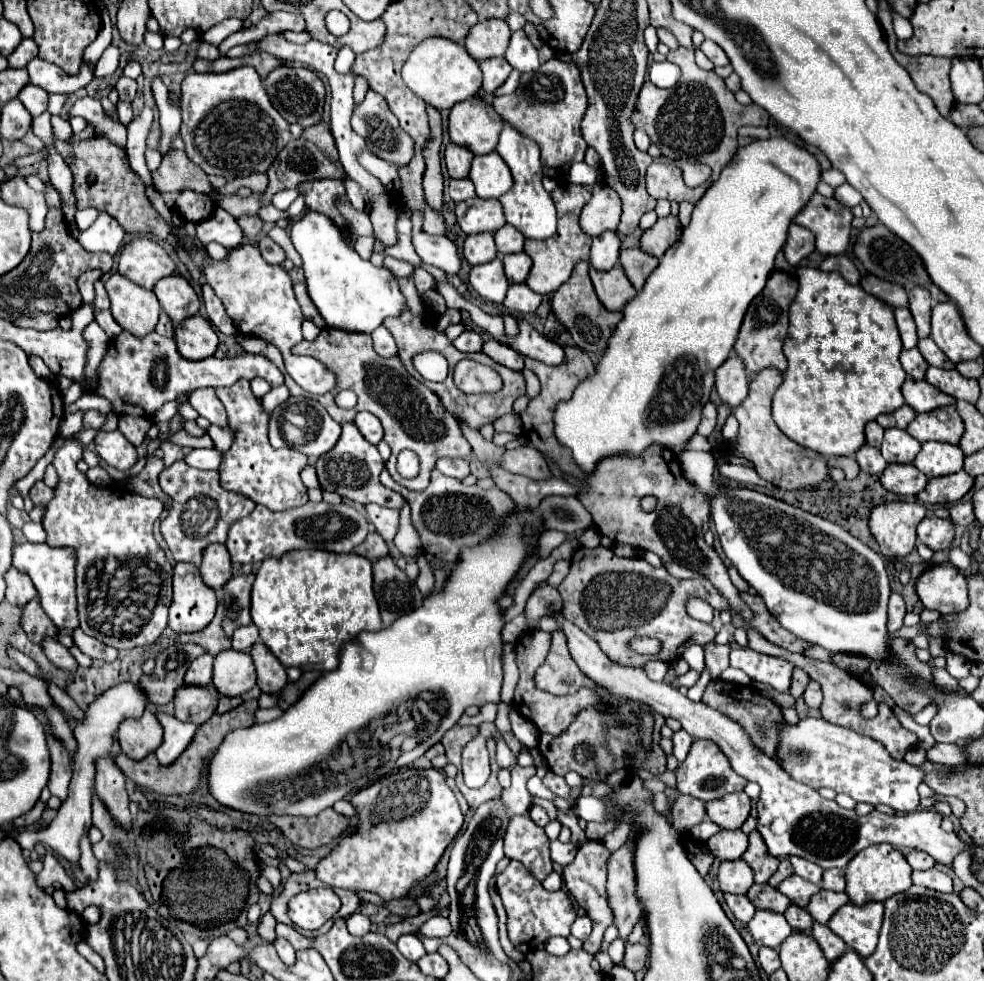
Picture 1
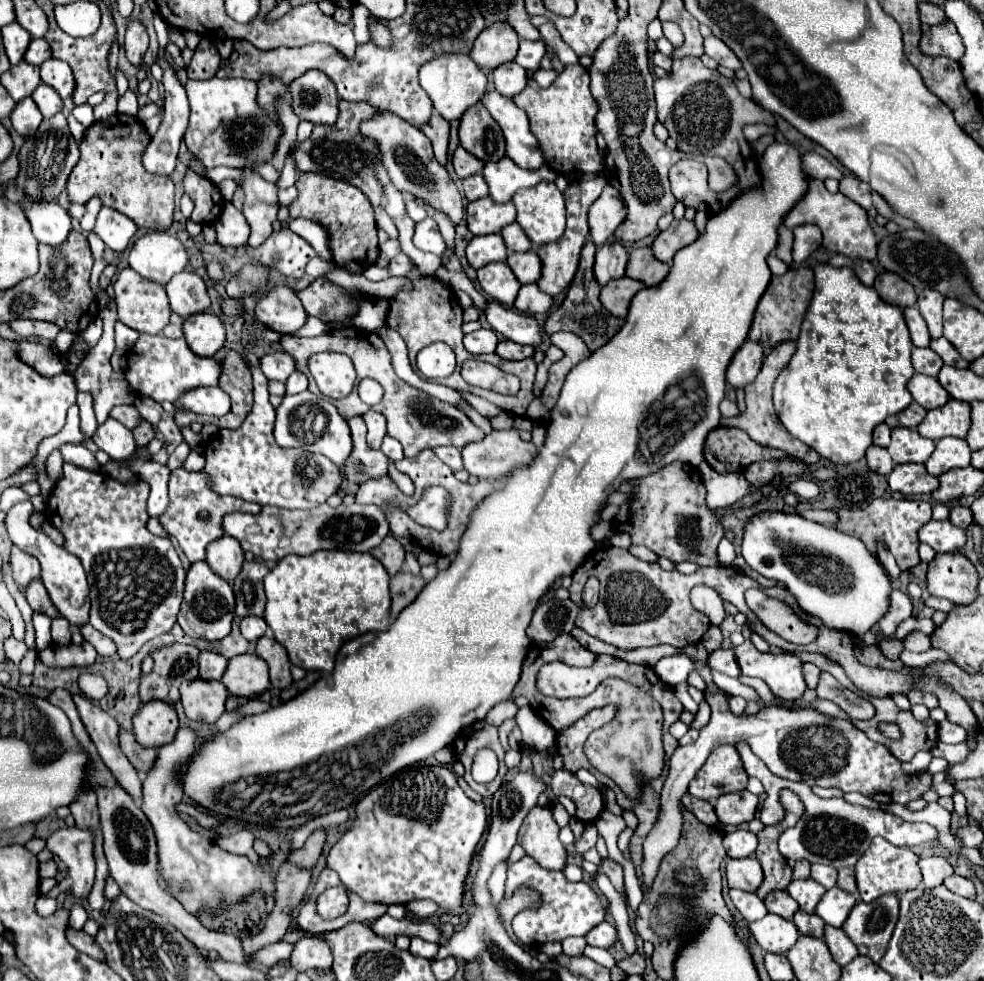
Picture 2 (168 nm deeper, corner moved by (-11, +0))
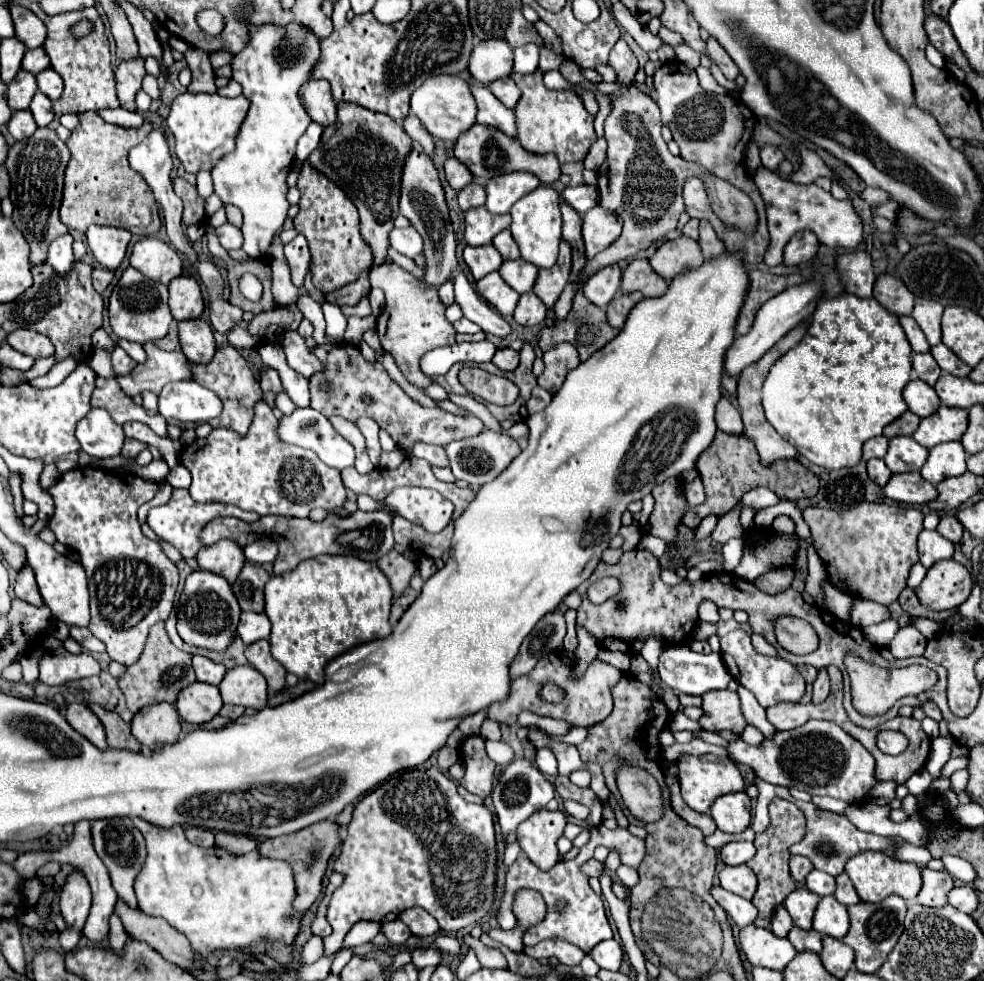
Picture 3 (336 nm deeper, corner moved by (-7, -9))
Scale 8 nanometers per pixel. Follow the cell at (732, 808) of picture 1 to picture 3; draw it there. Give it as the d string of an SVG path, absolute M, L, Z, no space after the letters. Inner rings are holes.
M744 791L728 793L724 797L718 797L712 803L710 815L716 821L720 831L724 831L724 833L740 833L750 825L752 801Z

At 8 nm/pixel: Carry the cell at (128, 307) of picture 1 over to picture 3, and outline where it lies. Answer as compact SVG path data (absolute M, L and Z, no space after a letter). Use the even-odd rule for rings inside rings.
M128 267L122 273L120 281L116 283L110 295L108 315L110 315L110 327L118 339L136 341L142 345L148 341L162 339L168 333L170 323L174 321L168 309L168 287L164 283L154 283L134 267Z

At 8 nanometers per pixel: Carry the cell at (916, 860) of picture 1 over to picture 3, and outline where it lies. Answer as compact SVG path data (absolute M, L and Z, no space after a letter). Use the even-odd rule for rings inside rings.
M922 869L922 879L924 885L916 897L916 901L924 907L944 907L948 905L948 891L954 887L952 875L946 871L932 871L932 869Z

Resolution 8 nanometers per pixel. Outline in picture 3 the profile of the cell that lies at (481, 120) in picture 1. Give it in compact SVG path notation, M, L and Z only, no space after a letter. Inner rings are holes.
M474 123L464 135L458 137L454 145L454 157L460 159L474 177L492 179L492 175L504 175L512 171L528 171L536 175L542 183L554 183L560 179L560 163L556 155L532 155L520 147L520 143L498 129Z

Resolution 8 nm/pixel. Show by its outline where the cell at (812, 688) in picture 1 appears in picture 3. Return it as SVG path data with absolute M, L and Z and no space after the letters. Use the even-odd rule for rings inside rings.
M820 669L820 671L818 671L818 679L814 681L814 697L812 697L812 701L814 701L814 703L822 703L822 701L826 701L828 693L830 693L828 671L826 671L826 669Z

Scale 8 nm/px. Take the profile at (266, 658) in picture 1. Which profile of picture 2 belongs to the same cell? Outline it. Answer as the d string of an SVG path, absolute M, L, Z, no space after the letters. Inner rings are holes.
M272 636L260 638L254 644L254 652L268 664L272 688L284 690L284 688L288 688L294 682L292 674L290 674L290 666L292 664L290 664L290 660L286 656L286 650Z

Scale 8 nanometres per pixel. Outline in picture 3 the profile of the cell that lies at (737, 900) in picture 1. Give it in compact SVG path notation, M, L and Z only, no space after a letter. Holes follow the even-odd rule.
M714 885L712 889L712 897L718 901L718 905L728 913L728 917L738 925L738 927L746 927L750 923L754 923L756 919L756 907L752 905L752 901L742 899L734 893L728 893L726 889L722 889L720 885Z

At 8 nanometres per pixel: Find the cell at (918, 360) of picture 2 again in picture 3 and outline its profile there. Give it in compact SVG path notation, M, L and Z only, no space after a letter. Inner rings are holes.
M920 353L920 355L912 355L912 367L918 375L918 379L926 381L928 385L934 385L940 377L940 367L938 363L932 359L930 353Z

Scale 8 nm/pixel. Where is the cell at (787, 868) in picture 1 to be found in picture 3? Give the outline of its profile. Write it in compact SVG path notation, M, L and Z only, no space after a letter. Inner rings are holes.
M794 855L794 857L790 859L790 873L792 873L794 881L798 881L800 885L804 885L804 879L806 879L806 875L808 875L812 869L814 869L814 867L812 867L812 861L810 861L810 859L804 859L804 857L798 857L798 855Z

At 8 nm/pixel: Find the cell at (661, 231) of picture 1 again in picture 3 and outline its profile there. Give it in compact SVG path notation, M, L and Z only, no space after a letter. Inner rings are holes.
M684 235L674 241L666 241L650 257L650 265L654 267L654 271L668 281L684 273L686 269L700 267L702 263L704 263L704 257L698 241Z

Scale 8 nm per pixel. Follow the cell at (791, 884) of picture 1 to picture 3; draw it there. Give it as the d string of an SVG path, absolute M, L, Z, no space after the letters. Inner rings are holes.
M798 887L796 891L792 891L786 901L784 901L784 907L786 911L790 913L792 921L796 927L800 929L812 929L812 917L814 917L814 911L816 911L816 905L818 905L820 897L804 887Z

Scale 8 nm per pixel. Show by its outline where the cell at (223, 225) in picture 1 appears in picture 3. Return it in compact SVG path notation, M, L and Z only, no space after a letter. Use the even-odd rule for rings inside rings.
M224 223L222 227L216 229L216 237L220 245L230 251L230 249L240 249L242 247L242 231L230 223Z

